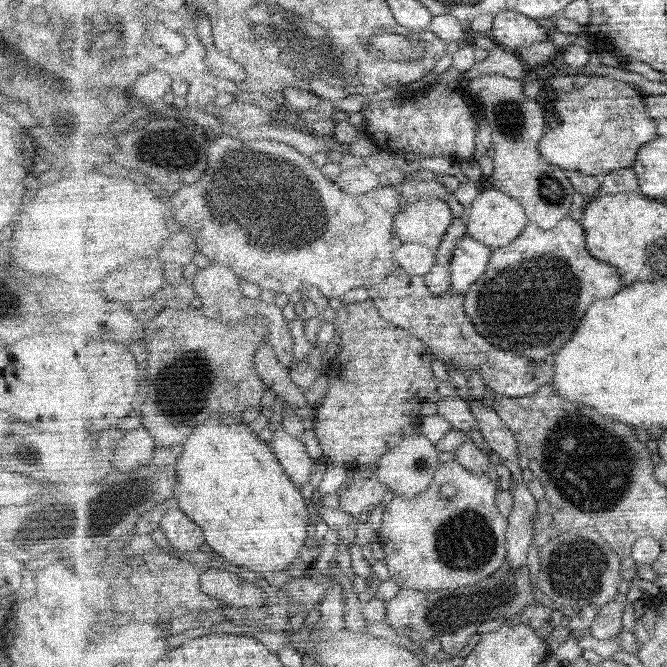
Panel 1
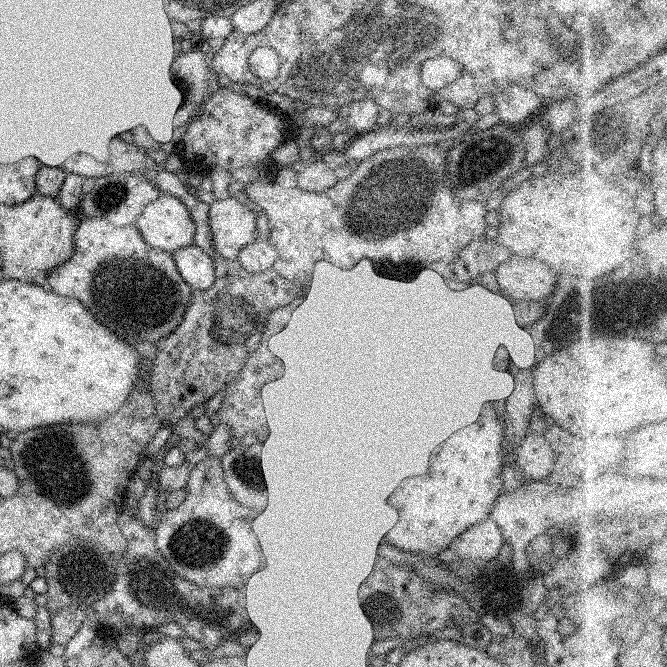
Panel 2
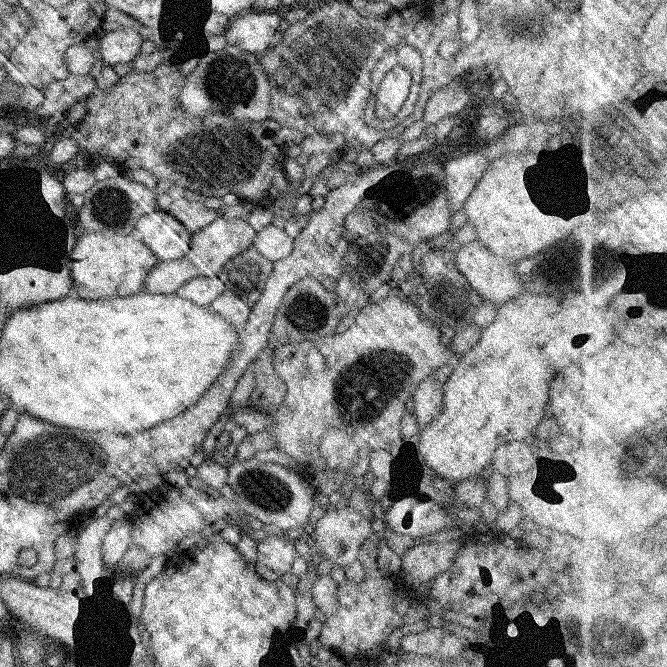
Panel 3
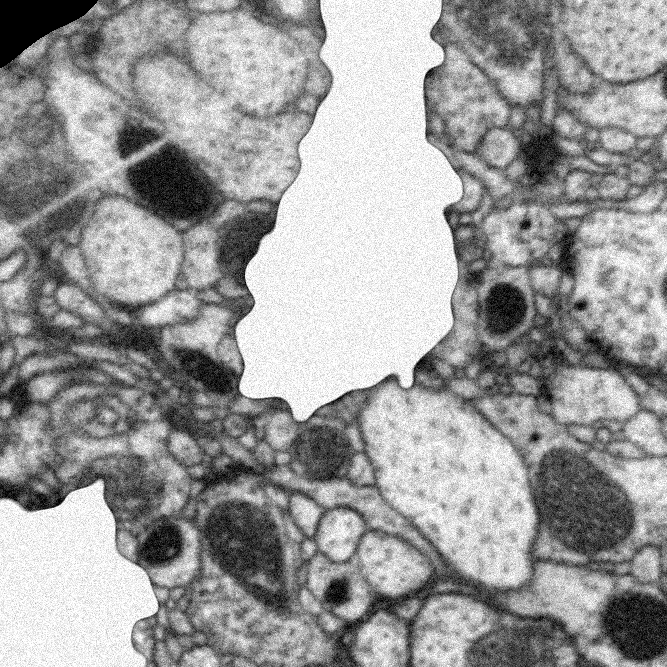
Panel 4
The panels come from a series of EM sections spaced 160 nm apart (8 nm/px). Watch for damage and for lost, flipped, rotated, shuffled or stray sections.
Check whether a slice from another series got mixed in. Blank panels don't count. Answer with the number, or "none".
none

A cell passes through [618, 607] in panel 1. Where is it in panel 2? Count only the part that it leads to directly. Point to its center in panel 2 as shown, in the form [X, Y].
[65, 625]

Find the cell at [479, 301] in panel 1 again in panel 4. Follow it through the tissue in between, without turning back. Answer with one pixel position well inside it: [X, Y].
[393, 566]

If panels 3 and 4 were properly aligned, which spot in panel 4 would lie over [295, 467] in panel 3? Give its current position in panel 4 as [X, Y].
[468, 299]

